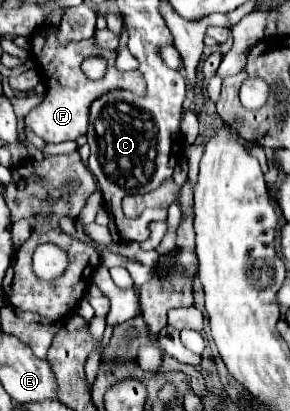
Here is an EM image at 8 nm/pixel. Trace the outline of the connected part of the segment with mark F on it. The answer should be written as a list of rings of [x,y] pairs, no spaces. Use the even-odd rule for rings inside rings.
[[[42,26],[42,28],[36,28],[36,32],[32,34],[30,40],[32,40],[30,56],[36,62],[36,68],[40,72],[40,76],[44,78],[48,90],[46,90],[44,102],[26,116],[26,128],[30,128],[34,134],[38,134],[44,142],[66,142],[66,140],[76,140],[78,136],[86,134],[90,104],[96,98],[100,98],[102,94],[106,94],[110,90],[130,90],[130,92],[142,96],[146,90],[142,74],[136,70],[118,72],[114,68],[116,54],[112,50],[102,50],[96,44],[92,44],[94,38],[82,40],[82,42],[70,42],[68,46],[60,46],[56,40],[56,28]],[[90,56],[106,58],[106,76],[104,78],[90,80],[82,72],[82,62],[84,62],[84,58],[90,58]]]

